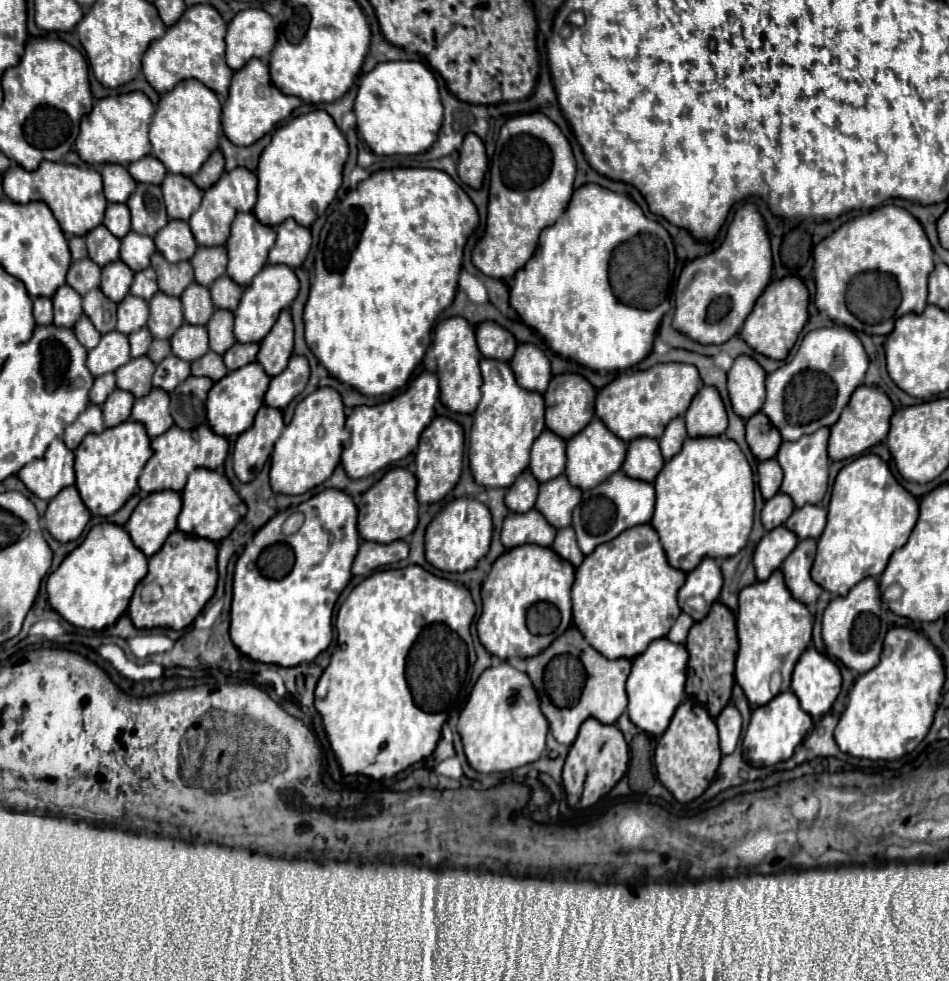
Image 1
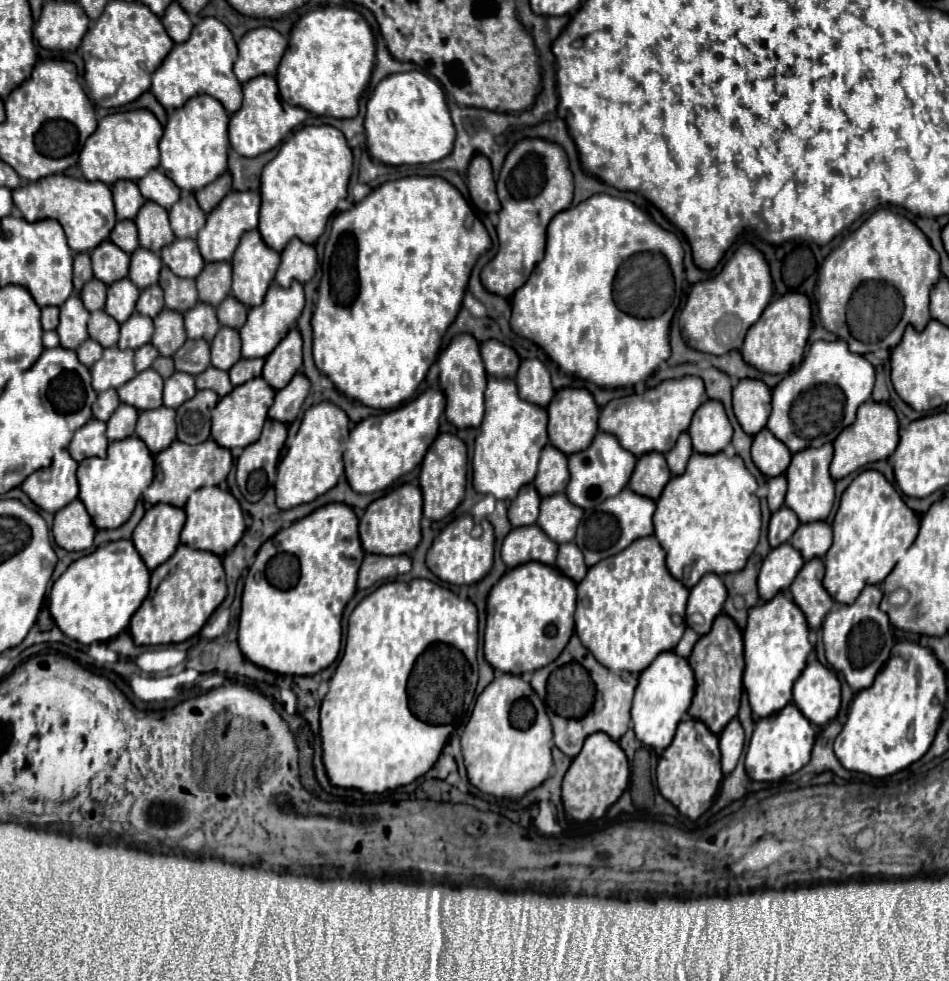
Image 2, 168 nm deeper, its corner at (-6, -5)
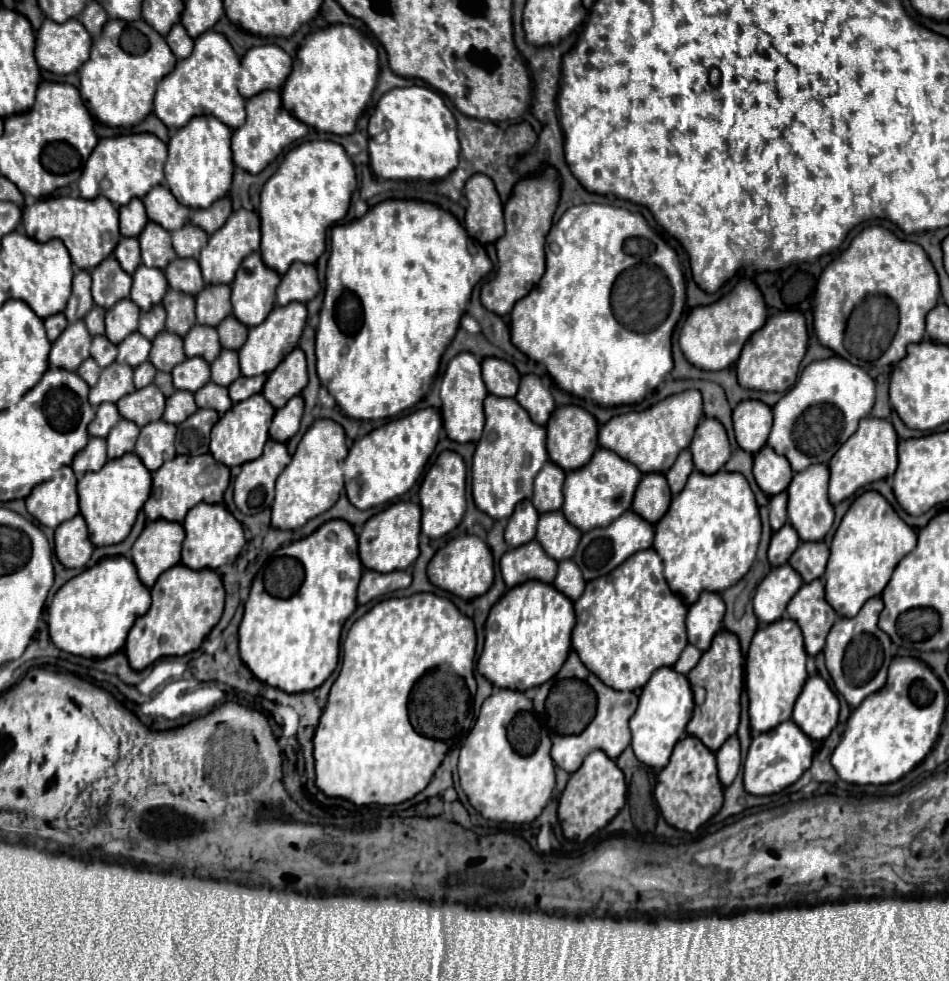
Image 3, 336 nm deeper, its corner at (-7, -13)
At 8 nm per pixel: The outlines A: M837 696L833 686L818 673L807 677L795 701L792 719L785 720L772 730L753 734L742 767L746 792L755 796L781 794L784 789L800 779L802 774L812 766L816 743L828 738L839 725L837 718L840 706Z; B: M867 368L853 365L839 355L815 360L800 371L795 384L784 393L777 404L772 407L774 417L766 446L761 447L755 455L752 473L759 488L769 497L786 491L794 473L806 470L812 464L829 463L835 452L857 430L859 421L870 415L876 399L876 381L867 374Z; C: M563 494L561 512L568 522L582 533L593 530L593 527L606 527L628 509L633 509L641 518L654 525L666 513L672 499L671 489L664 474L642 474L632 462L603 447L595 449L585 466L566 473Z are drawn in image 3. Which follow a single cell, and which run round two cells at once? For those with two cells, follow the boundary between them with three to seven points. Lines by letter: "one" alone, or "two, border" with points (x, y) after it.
A: two, border (792, 718), (804, 731), (816, 742)
B: two, border (766, 445), (770, 445), (786, 459), (793, 473)
C: two, border (642, 474), (633, 493), (631, 508)

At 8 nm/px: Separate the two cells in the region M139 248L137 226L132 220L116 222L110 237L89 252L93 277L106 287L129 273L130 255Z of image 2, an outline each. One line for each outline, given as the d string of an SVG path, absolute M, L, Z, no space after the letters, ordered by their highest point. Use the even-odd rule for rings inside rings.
M119 220L110 233L109 240L112 241L120 250L131 255L139 248L137 237L137 226L132 220Z
M109 239L104 240L97 248L89 252L89 255L93 277L100 279L106 287L121 278L128 277L130 255L120 250Z

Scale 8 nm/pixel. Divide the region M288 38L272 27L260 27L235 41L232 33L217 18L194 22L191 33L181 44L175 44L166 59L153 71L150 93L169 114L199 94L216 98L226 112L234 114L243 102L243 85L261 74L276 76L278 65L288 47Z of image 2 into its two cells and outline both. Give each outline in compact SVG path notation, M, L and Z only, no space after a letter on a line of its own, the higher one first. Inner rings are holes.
M213 17L196 20L189 37L181 44L175 44L161 66L153 71L149 91L167 114L199 94L216 98L226 112L234 114L240 110L243 102L243 85L238 82L233 71L236 55L237 41L224 23Z
M272 27L250 30L237 41L233 71L244 85L261 74L276 76L278 65L288 47L288 38Z

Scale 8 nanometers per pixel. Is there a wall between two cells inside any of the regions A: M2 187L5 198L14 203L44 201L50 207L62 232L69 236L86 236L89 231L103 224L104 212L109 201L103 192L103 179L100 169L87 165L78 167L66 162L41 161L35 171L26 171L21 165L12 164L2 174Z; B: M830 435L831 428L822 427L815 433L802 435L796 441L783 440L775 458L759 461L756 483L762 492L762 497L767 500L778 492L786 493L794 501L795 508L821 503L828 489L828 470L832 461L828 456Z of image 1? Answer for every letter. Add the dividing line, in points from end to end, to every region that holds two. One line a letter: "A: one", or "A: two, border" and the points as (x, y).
A: one
B: two, border (775, 457), (782, 471), (779, 491)

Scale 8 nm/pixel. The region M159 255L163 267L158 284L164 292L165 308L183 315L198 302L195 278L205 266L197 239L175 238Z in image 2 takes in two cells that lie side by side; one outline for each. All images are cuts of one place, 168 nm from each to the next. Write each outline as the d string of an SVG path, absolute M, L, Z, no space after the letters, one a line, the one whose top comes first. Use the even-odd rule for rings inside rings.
M175 238L169 246L160 250L159 255L163 265L176 276L184 278L195 279L205 266L197 239L193 238Z
M163 265L159 276L159 286L165 296L165 308L184 314L198 302L197 284L193 278L176 276Z

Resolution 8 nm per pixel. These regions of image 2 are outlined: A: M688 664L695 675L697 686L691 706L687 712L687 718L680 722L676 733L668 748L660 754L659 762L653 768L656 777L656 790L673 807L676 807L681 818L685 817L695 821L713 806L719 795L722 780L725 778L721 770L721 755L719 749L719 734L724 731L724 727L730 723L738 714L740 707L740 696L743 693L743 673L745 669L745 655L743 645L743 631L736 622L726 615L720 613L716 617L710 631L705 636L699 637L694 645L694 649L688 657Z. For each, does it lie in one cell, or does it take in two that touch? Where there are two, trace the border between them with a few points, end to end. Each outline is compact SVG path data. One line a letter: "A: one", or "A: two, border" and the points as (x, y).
A: two, border (688, 717), (691, 716), (699, 719), (718, 735)

